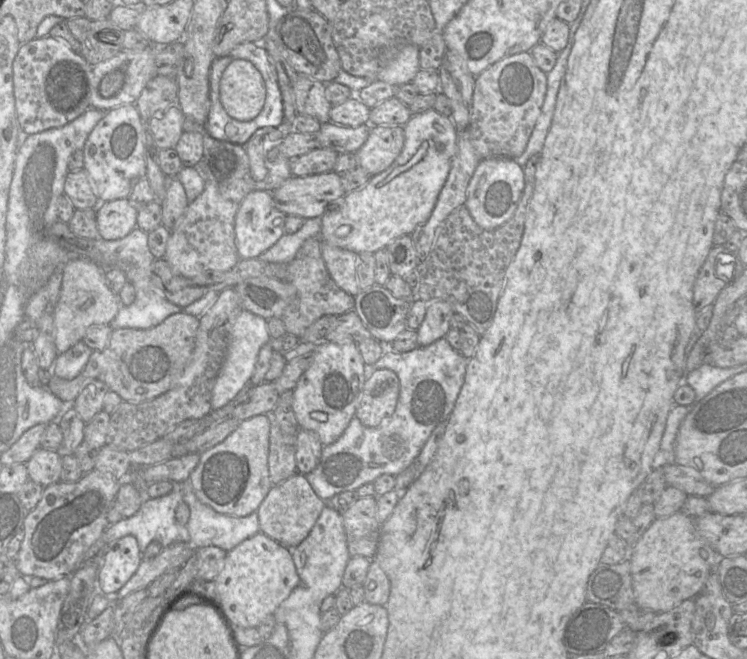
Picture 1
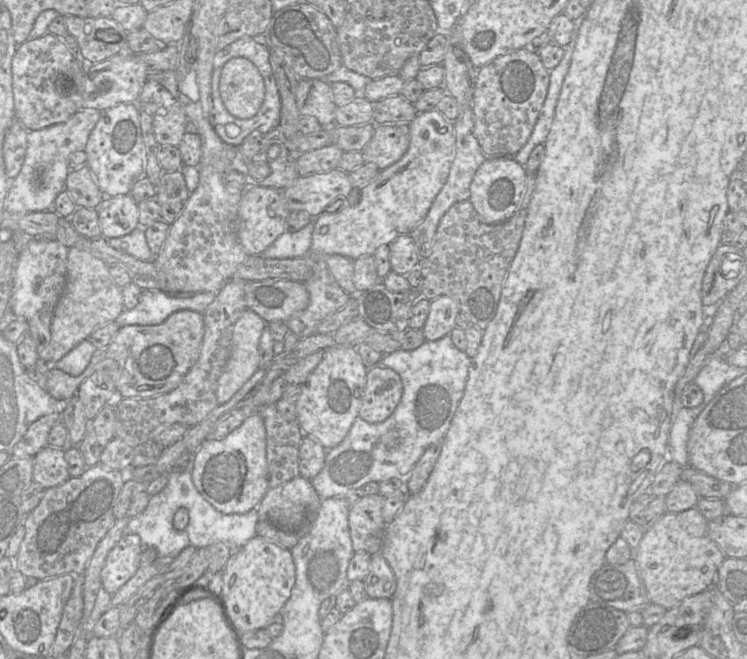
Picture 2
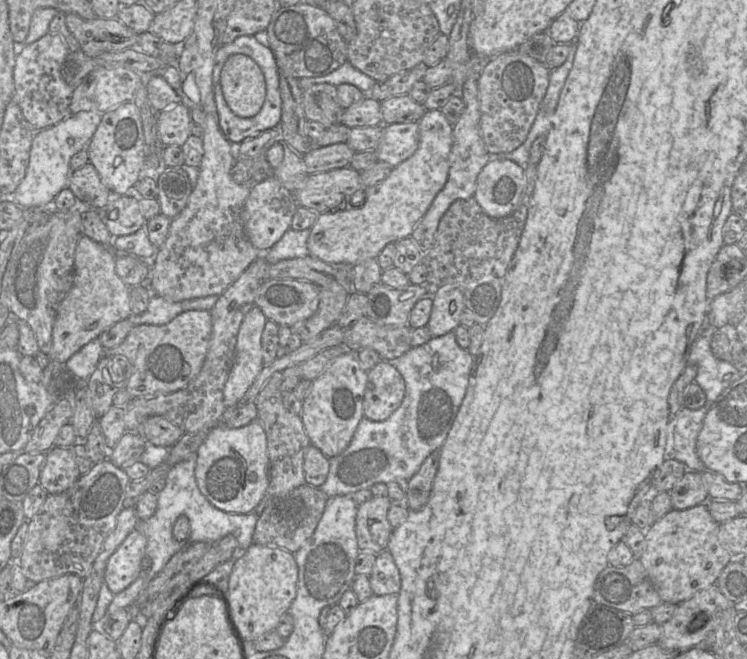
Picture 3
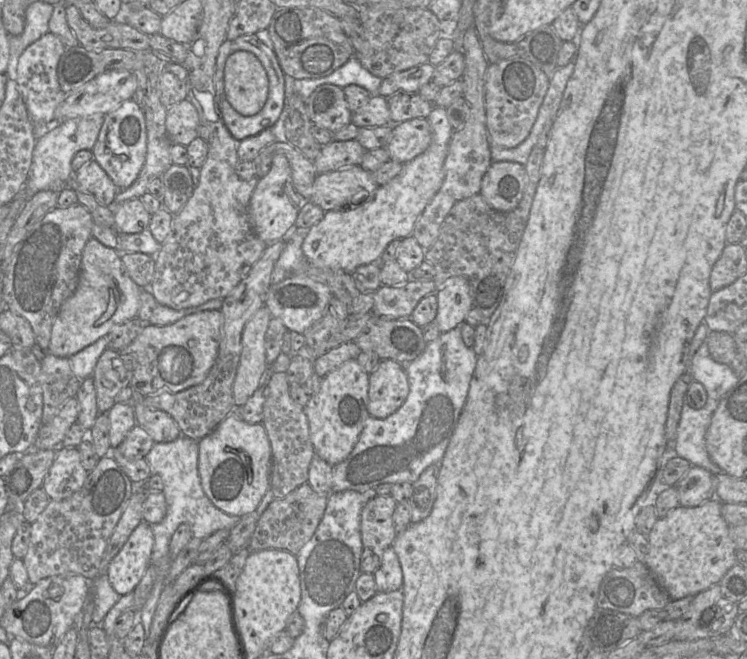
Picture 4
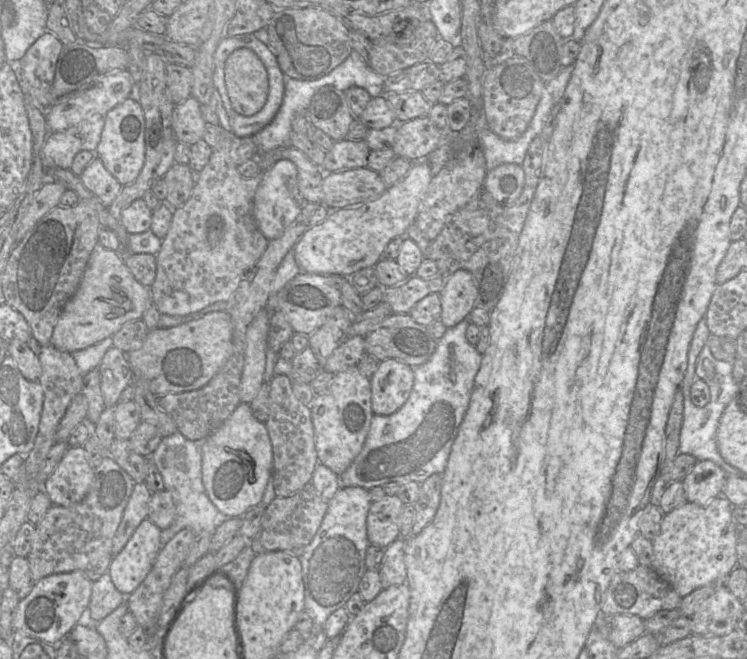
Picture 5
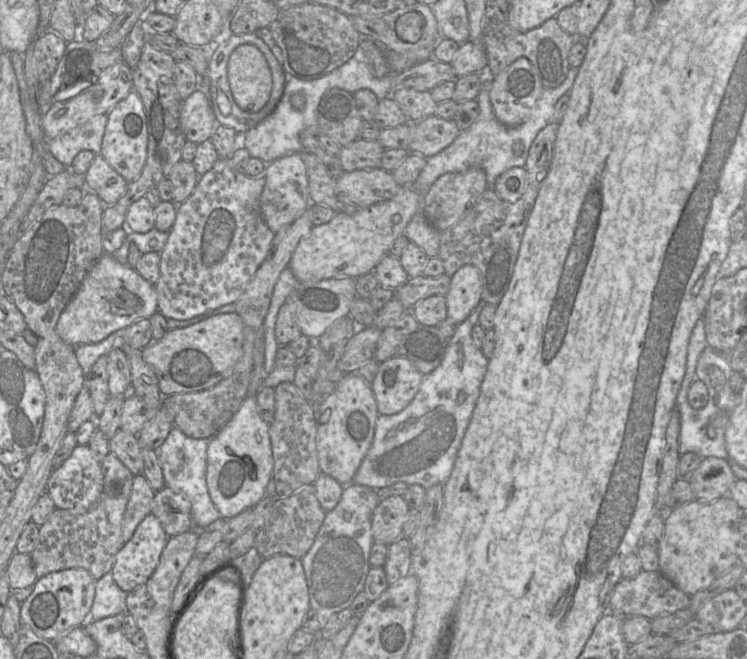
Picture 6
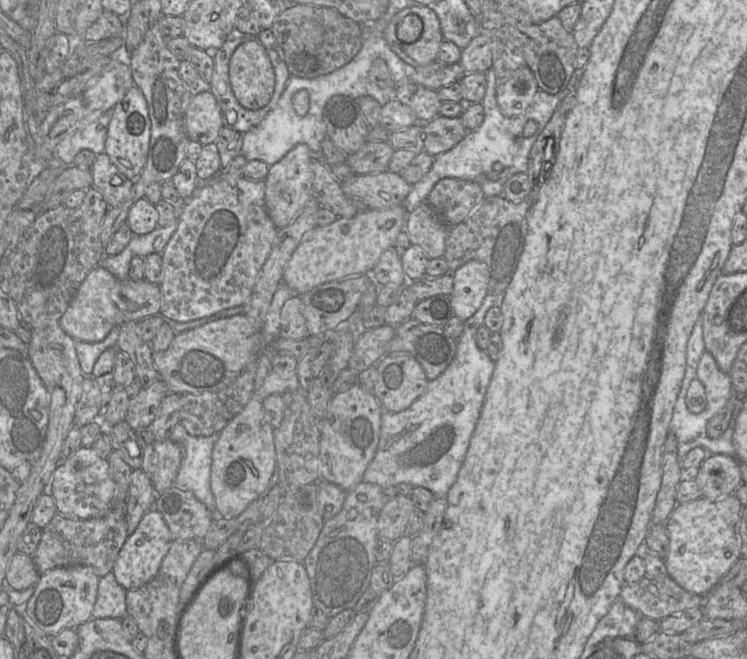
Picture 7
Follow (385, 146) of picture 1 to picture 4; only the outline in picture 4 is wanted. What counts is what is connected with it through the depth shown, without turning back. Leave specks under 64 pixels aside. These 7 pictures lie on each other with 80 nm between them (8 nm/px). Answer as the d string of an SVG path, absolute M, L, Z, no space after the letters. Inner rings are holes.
M414 118L393 124L392 137L386 149L390 160L404 164L422 154L431 140L432 131L428 119Z

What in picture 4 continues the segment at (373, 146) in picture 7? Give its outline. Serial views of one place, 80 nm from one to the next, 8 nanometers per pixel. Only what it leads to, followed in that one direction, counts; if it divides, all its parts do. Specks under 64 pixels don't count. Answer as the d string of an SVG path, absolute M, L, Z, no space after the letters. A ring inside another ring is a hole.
M357 140L337 141L321 147L313 161L318 174L336 171L348 165L360 165L366 149Z

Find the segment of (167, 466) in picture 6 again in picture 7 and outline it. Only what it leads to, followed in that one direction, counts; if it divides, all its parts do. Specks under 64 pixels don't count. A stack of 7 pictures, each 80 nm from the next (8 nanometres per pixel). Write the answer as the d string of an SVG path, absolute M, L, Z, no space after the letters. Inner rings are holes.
M177 423L169 439L182 448L182 460L174 486L187 490L215 513L215 499L210 488L212 450L219 434L191 436Z

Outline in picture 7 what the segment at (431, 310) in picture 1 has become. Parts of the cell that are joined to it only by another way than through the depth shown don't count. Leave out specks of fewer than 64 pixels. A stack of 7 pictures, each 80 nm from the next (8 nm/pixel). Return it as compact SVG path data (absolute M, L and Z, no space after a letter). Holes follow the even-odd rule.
M471 260L452 274L452 308L456 317L466 321L476 313L488 294L489 271L485 263Z

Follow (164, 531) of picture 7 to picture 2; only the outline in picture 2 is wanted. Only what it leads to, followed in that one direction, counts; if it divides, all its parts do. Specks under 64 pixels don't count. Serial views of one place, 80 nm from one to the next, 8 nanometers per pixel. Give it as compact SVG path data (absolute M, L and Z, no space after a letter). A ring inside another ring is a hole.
M124 534L109 551L101 571L102 587L116 593L139 569L143 550L137 534Z

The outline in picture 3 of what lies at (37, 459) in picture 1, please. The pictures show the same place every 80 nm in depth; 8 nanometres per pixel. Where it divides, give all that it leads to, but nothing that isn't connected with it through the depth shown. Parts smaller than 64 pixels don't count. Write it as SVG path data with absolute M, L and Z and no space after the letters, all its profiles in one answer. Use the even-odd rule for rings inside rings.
M53 447L46 453L39 484L49 494L57 494L70 488L80 476L72 450Z

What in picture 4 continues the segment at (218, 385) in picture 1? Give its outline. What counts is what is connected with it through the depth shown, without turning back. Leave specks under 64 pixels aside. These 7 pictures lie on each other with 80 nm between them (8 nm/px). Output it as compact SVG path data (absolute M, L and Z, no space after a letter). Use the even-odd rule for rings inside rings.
M262 306L247 321L242 331L242 350L233 383L233 398L236 407L244 405L261 385L267 384L267 378L273 374L271 365L270 368L267 368L265 352L265 333L271 317L269 309L266 306Z

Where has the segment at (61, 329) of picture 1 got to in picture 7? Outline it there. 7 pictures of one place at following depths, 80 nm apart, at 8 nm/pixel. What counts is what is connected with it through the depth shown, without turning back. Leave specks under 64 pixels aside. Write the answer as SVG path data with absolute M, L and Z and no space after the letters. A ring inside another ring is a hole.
M101 265L93 268L81 283L67 310L59 320L62 330L74 340L100 342L113 327L126 322L139 322L150 316L158 315L161 308L159 285L146 279L133 281L129 278L117 279Z

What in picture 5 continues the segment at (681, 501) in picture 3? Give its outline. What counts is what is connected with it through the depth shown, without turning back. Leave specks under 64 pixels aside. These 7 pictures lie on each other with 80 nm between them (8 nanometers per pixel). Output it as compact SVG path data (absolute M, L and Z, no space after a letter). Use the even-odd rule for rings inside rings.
M697 460L682 479L686 501L707 504L711 499L722 495L726 479L725 471L713 461Z

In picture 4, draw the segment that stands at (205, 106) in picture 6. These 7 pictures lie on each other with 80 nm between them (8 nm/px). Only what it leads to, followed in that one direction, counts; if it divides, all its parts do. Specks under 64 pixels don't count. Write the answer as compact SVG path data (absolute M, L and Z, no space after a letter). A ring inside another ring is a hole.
M185 99L169 107L166 113L166 131L173 144L189 145L197 135L198 113L193 104Z

